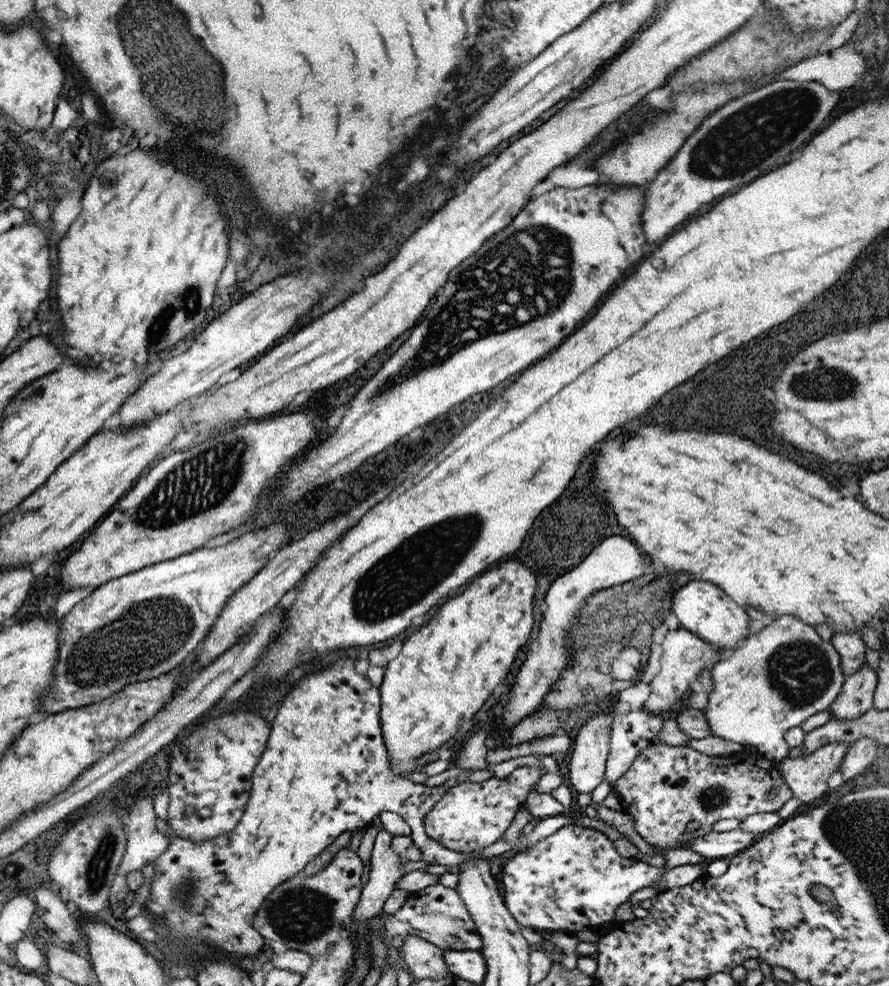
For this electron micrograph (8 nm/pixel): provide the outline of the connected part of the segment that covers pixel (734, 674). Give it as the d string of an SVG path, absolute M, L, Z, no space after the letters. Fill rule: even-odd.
M786 614L775 617L771 624L761 628L757 634L748 635L735 649L727 652L710 670L713 688L711 693L707 693L707 705L701 711L710 728L710 735L754 746L756 754L765 761L784 759L788 747L782 741L783 734L793 726L800 726L809 716L828 710L839 695L845 677L839 668L839 656L830 644L832 634L826 622L813 627Z

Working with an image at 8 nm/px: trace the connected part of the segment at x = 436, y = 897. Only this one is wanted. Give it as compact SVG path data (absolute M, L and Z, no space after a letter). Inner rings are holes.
M439 883L426 886L415 892L409 892L403 905L393 915L381 913L379 914L379 920L384 924L382 926L384 928L382 941L386 950L389 948L389 944L392 944L397 948L401 959L402 938L409 933L419 935L442 951L479 951L482 945L476 926L471 921L471 917L469 917L469 913L467 913L455 889L443 887Z

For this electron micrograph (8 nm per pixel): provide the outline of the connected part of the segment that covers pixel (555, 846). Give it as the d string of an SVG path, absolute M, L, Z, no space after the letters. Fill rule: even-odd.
M565 825L553 832L553 834L547 836L547 838L542 838L529 846L526 846L524 849L517 851L510 859L501 864L501 870L499 874L498 883L502 891L501 895L504 899L504 905L506 910L511 914L511 917L514 918L515 923L519 924L520 927L532 928L537 931L542 930L566 930L574 934L578 930L584 929L593 929L597 930L603 924L608 922L613 922L615 908L619 904L628 901L631 898L631 894L644 886L655 886L658 885L660 888L659 892L663 890L672 889L675 887L685 886L693 882L699 875L704 872L703 864L699 865L690 865L686 864L683 866L674 866L673 868L662 868L651 866L642 860L635 859L634 857L625 858L621 856L612 845L612 842L605 836L601 831L594 831L589 827L582 827L577 825Z

